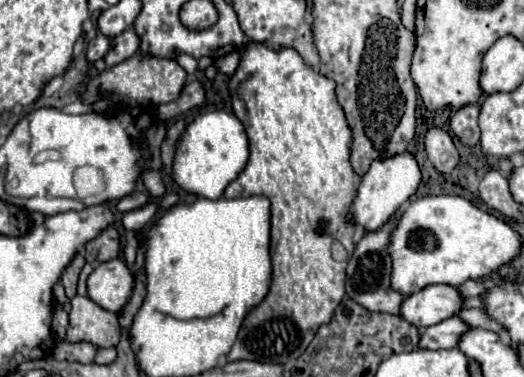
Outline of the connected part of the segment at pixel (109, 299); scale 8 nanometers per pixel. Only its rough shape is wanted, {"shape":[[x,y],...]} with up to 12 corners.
{"shape":[[122,259],[100,263],[88,297],[112,313],[126,307],[134,277]]}

